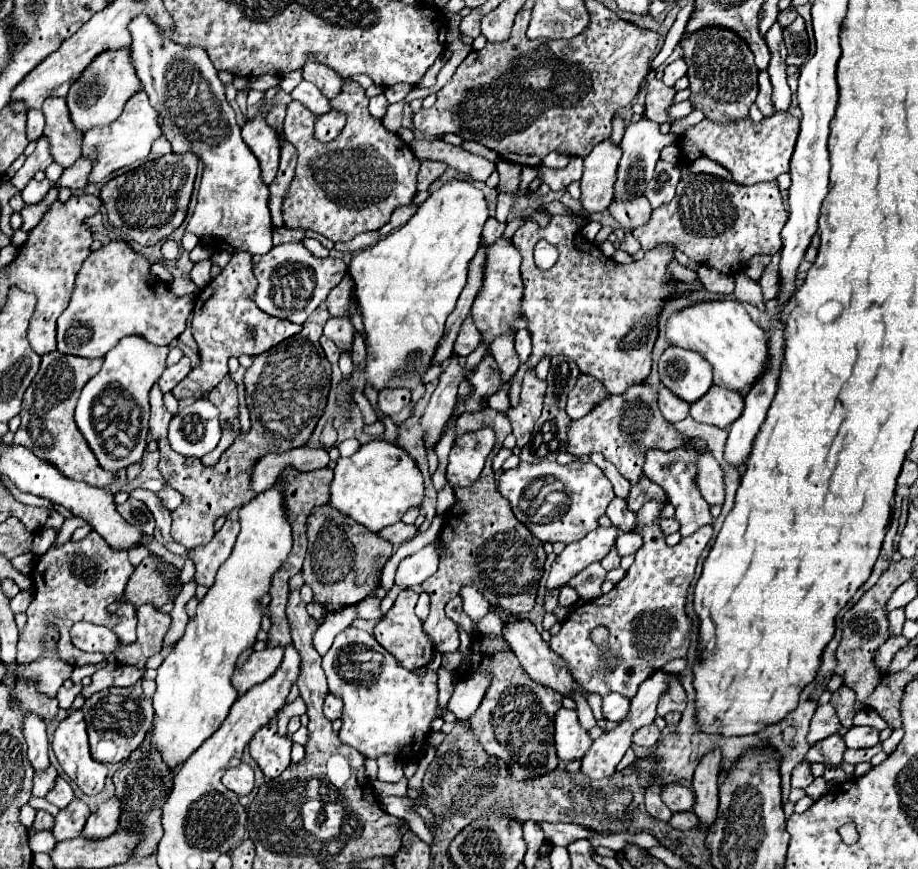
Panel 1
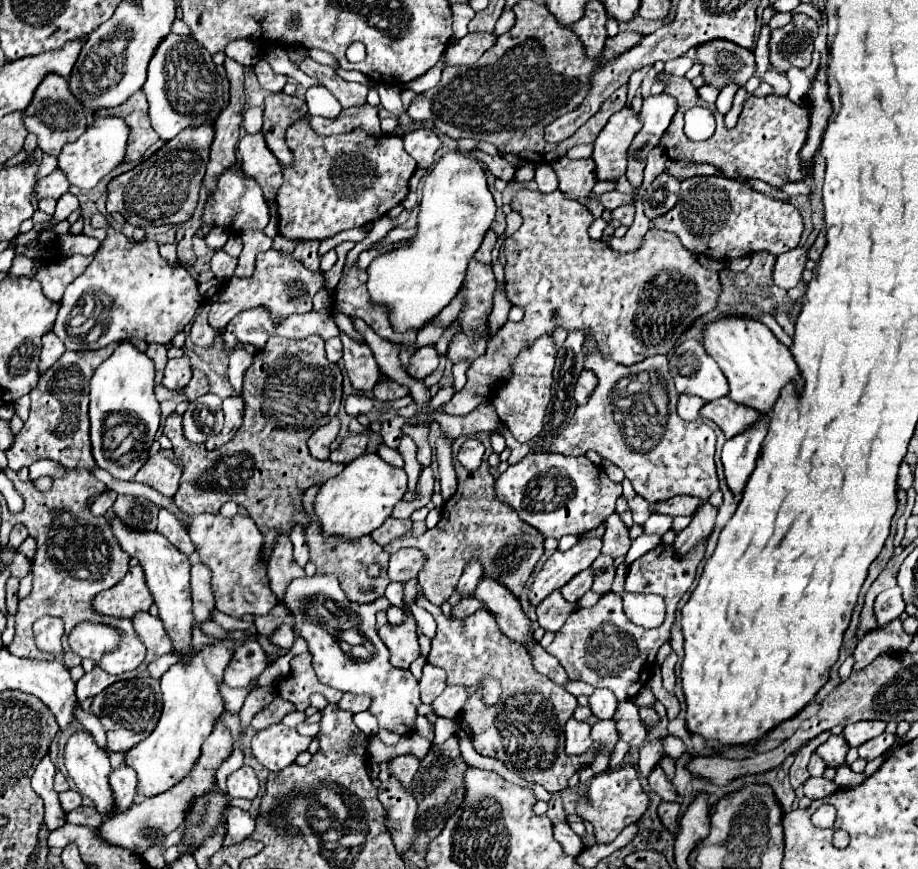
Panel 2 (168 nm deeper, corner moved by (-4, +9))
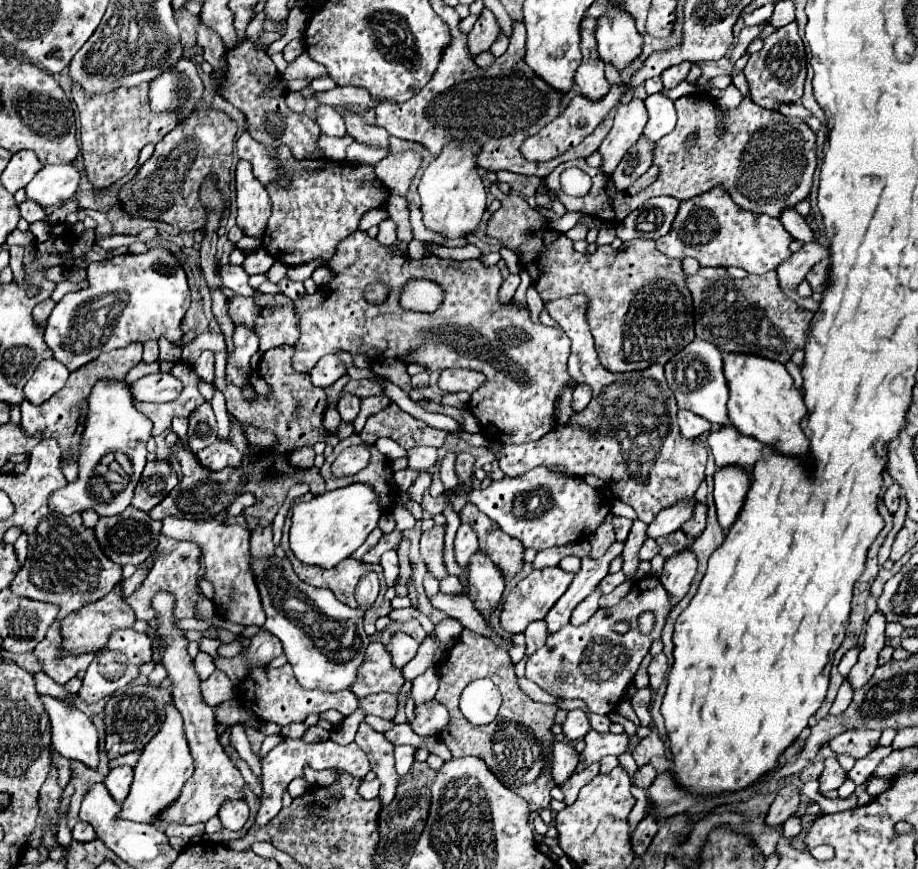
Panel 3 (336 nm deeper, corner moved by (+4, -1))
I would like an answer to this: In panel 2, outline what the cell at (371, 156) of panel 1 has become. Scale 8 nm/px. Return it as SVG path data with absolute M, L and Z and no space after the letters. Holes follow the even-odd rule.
M309 114L301 116L287 130L287 142L295 154L295 164L283 168L283 184L277 192L279 232L283 236L295 240L325 240L343 230L365 226L405 200L409 194L409 178L413 176L417 162L405 152L401 136L371 136L361 128L339 136L317 136L309 126L309 118Z

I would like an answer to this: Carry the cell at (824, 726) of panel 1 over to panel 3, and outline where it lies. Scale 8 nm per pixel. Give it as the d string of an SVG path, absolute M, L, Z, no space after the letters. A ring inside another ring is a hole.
M793 784L783 786L783 788L777 792L773 804L769 806L765 824L777 828L777 826L781 826L785 820L789 820L791 816L797 816L799 802L801 802L801 792L799 792L799 788L793 786Z

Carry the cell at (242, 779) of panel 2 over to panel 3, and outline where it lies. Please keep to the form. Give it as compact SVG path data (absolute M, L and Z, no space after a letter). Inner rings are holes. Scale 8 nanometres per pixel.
M225 802L219 810L219 820L227 830L241 830L249 818L247 802Z

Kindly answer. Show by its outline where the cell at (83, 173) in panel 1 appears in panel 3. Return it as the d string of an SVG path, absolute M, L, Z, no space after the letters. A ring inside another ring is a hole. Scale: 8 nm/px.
M23 202L23 204L19 206L19 214L21 214L21 218L27 220L29 224L45 218L45 210L43 210L41 206L33 206L33 202Z

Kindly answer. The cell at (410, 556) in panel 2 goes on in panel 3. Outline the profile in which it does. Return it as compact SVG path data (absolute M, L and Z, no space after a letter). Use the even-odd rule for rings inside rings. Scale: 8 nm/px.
M389 550L381 556L381 566L383 566L383 574L387 580L387 586L393 586L395 578L399 576L399 560L397 560L397 552Z

